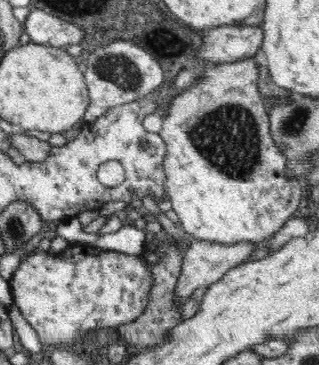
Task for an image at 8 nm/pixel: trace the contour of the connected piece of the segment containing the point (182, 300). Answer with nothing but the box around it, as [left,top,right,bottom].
[175,238,257,310]

